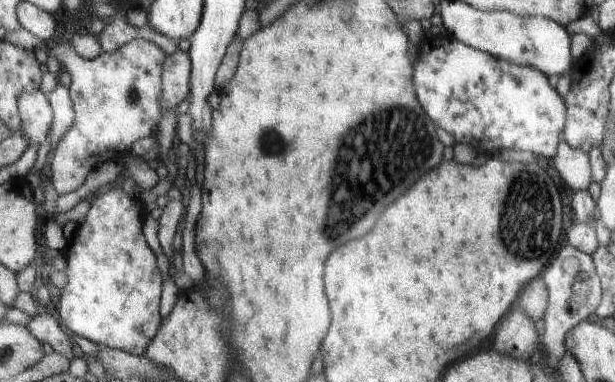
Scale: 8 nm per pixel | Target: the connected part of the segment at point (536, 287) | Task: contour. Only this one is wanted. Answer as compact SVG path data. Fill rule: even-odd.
M540 276L529 280L520 290L514 306L533 323L543 317L546 308L546 287Z

